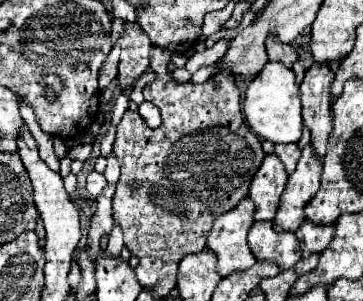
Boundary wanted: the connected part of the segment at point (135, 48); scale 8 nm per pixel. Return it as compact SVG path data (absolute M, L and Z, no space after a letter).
M125 23L121 31L121 61L119 61L119 83L121 87L131 85L149 69L151 41L137 23Z

